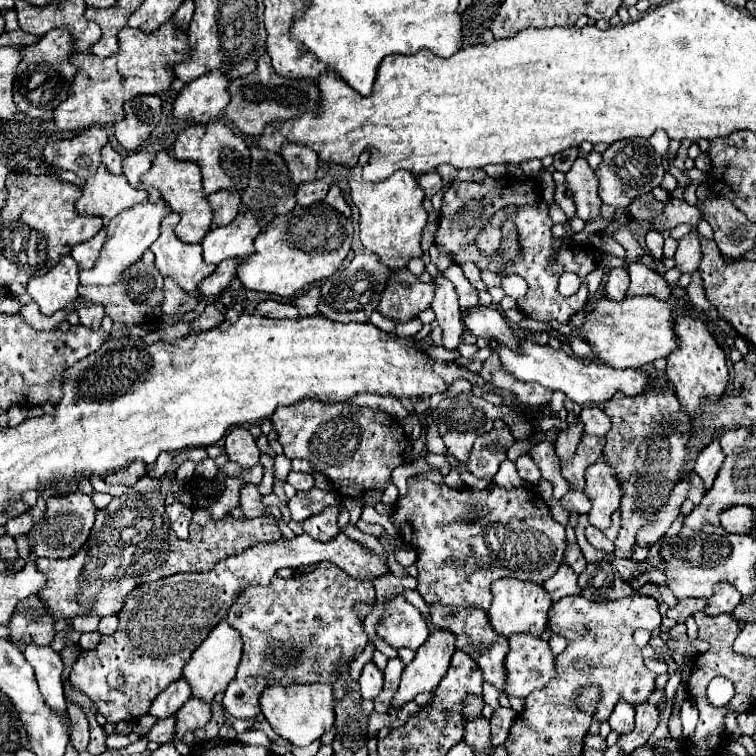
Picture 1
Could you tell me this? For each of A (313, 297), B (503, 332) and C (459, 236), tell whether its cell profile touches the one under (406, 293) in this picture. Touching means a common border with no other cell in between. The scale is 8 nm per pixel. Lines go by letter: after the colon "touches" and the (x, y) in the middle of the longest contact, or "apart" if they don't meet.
A: apart
B: apart
C: apart

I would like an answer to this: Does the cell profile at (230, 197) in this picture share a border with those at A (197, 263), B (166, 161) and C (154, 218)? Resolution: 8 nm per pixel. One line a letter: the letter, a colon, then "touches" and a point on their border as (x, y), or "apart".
A: apart
B: touches (210, 211)
C: apart

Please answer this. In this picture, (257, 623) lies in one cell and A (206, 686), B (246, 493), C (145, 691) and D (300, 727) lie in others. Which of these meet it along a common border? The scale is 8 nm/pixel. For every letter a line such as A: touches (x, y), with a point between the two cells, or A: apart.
A: touches (240, 654)
B: apart
C: touches (343, 570)
D: touches (286, 685)

